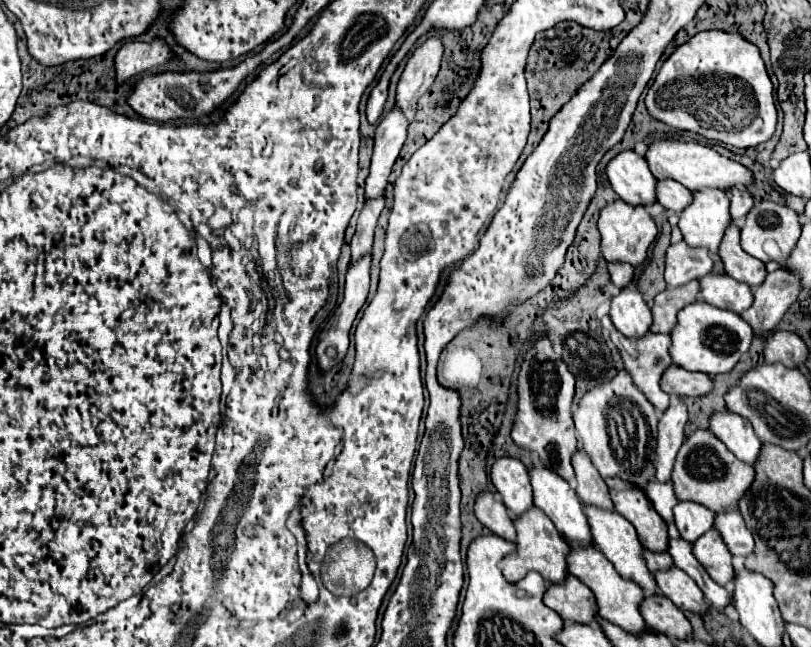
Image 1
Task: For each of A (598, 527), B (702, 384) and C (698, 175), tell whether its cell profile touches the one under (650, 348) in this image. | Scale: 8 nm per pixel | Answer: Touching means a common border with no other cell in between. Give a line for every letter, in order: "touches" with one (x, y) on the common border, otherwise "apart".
A: apart
B: touches (660, 380)
C: apart

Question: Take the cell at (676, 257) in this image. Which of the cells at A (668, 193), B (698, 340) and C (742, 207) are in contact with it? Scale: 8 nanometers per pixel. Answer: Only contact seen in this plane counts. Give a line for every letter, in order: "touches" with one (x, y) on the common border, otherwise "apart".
A: apart
B: apart
C: apart

